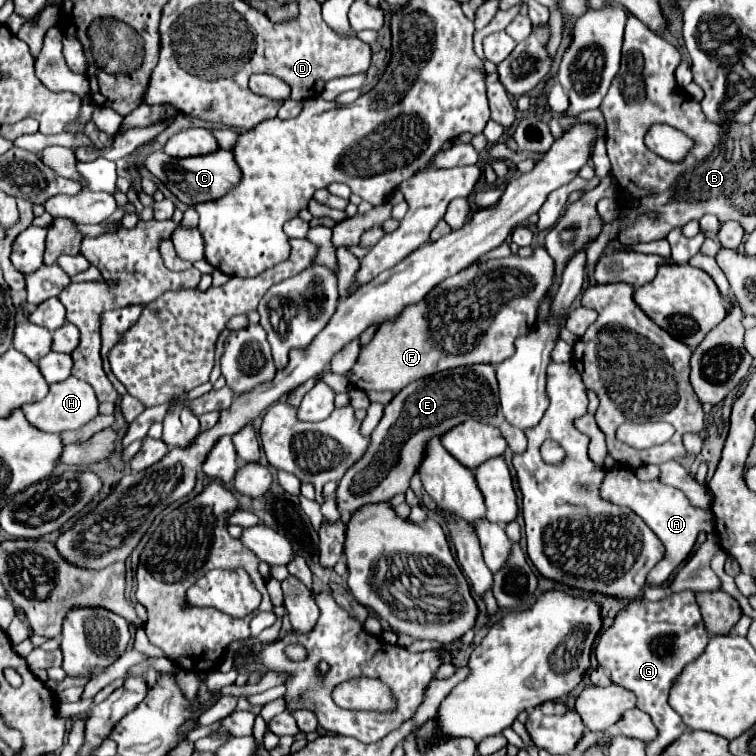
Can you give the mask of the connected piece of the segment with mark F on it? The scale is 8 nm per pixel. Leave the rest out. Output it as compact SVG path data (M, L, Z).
M536 248L532 256L508 256L500 260L488 260L486 264L472 264L460 274L446 278L424 302L416 306L408 306L396 322L384 322L372 342L360 350L360 356L354 368L346 374L350 384L360 390L376 390L376 392L400 392L414 380L420 380L428 374L436 374L440 370L476 364L476 362L492 362L494 366L504 362L514 354L514 340L526 330L532 328L538 316L538 308L548 292L554 290L554 260L546 252L546 248Z

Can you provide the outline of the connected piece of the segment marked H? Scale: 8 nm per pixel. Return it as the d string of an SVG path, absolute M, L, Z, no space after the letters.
M68 378L60 384L50 384L50 392L44 400L40 402L32 402L28 406L22 406L28 422L32 422L32 426L50 426L46 430L50 432L64 432L64 430L78 430L84 424L88 424L92 418L96 418L98 412L98 400L94 394L94 388L90 384L86 384L84 380L78 378Z

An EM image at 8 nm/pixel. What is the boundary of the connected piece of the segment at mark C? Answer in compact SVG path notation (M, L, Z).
M218 150L216 154L206 154L204 158L168 158L168 154L164 154L164 152L154 152L146 158L144 166L156 178L160 178L180 202L184 202L188 206L192 206L196 202L208 202L208 200L222 198L242 178L242 170L236 164L234 154L228 150Z

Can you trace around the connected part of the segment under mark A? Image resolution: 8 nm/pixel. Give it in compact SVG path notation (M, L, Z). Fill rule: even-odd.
M618 468L606 470L606 476L600 484L600 496L604 500L610 500L612 504L630 508L662 540L666 554L664 554L662 562L658 562L648 574L648 584L652 584L652 586L666 582L670 578L670 574L688 558L688 554L692 552L694 542L702 530L706 530L706 532L714 530L714 514L710 510L692 506L682 490L670 488L670 486L660 486L660 482L656 482L656 480L642 482L636 478L634 472L628 472L628 470L618 470Z

